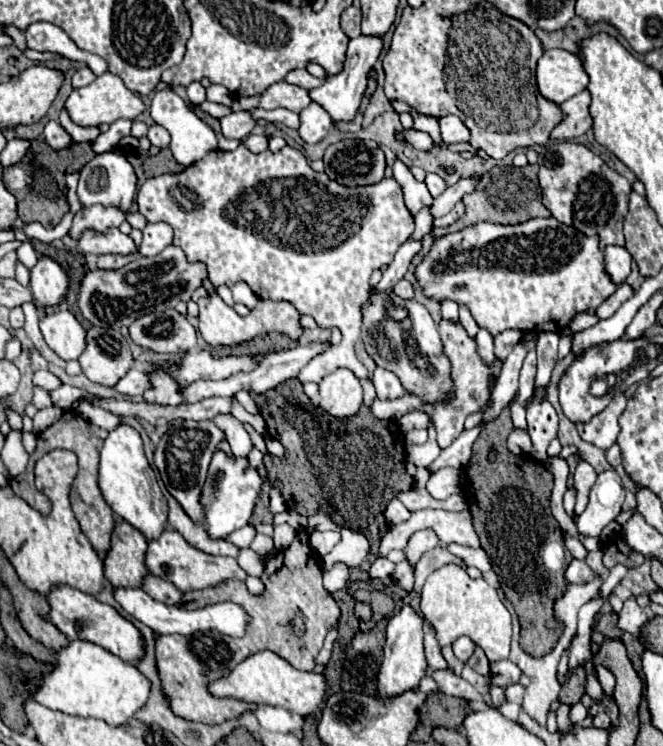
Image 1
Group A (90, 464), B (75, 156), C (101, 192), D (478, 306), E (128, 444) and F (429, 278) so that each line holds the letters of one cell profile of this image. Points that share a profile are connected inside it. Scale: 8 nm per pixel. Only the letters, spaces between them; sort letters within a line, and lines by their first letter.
A
B
C
D F
E

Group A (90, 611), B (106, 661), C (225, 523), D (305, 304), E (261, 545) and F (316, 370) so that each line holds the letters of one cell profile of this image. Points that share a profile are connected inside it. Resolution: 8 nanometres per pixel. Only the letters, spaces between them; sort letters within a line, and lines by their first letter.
A
B
C
D F
E

